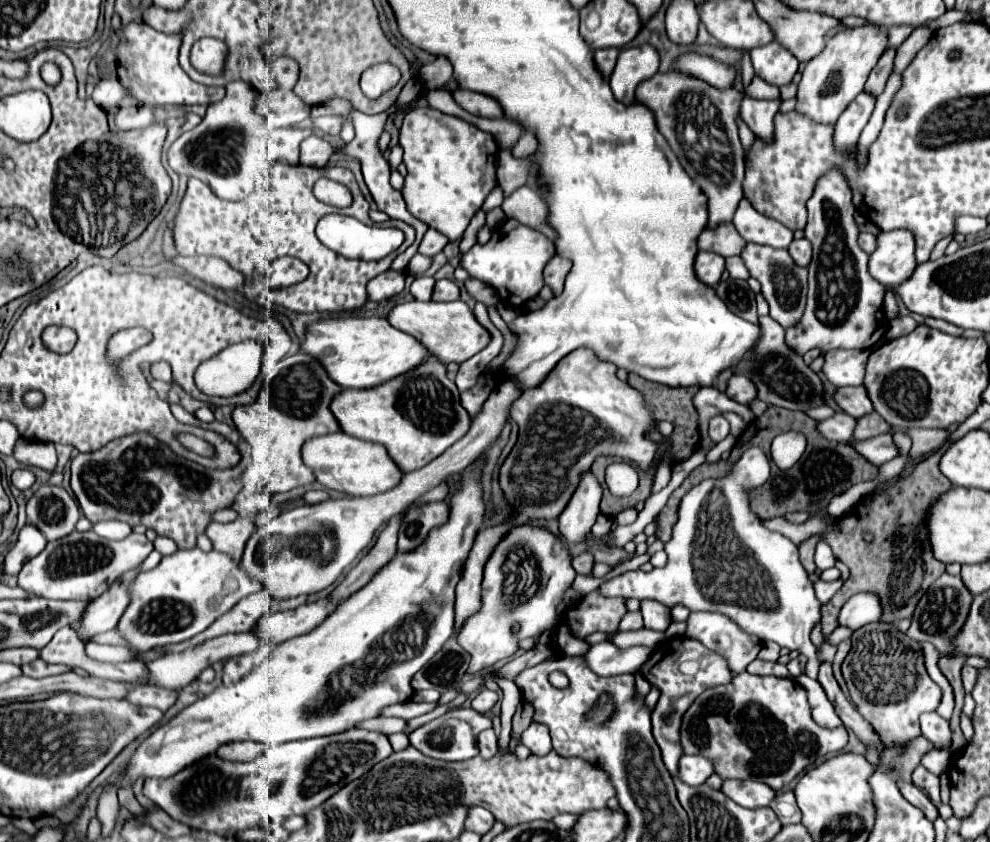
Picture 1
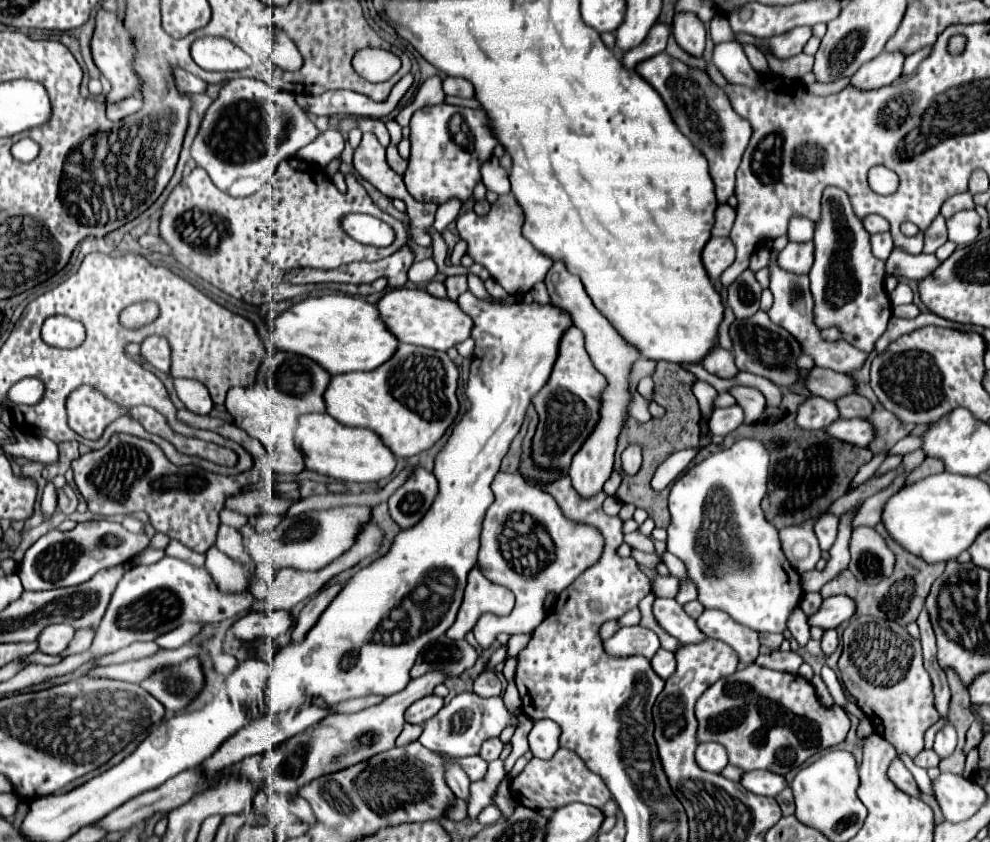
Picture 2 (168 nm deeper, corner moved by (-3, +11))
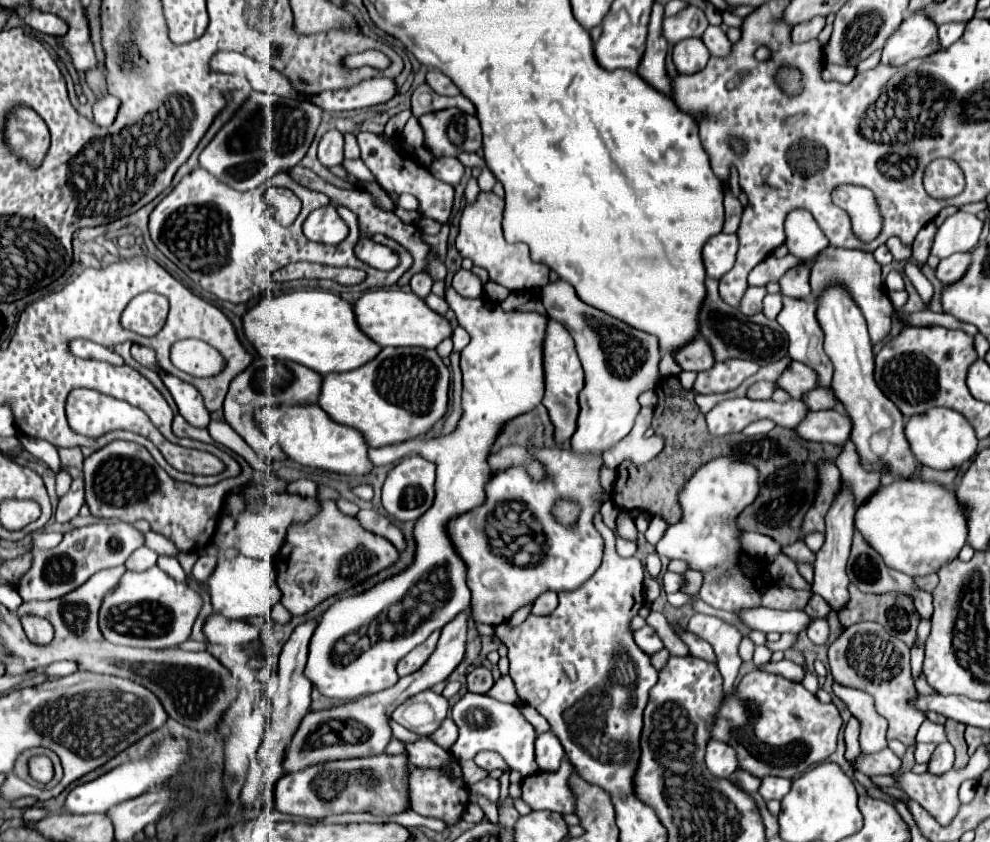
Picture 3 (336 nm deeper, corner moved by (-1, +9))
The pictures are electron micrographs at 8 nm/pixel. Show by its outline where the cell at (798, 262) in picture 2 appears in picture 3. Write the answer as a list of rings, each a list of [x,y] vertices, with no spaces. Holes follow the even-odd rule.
[[[805,263],[791,267],[783,273],[783,277],[779,279],[781,285],[781,293],[789,295],[789,297],[797,297],[797,299],[807,299],[811,295],[811,287],[809,287],[809,267]]]

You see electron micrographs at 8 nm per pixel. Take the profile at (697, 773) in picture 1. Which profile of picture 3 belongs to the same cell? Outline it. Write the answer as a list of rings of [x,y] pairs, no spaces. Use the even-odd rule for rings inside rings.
[[[709,741],[707,743],[707,753],[705,753],[705,765],[711,775],[727,779],[739,765],[733,747],[721,741]]]

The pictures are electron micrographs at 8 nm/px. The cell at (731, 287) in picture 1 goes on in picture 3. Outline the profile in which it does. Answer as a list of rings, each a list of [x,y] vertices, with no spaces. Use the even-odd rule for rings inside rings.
[[[747,287],[741,303],[739,303],[739,311],[743,315],[755,315],[761,311],[761,301],[767,295],[765,287]]]

